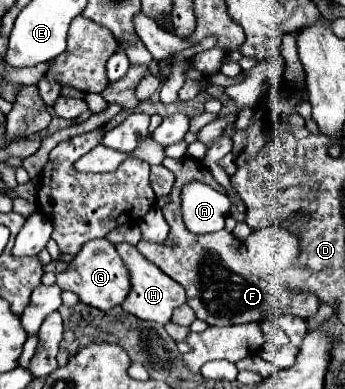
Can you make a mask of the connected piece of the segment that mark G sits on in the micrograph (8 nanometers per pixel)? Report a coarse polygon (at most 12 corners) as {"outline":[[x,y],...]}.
{"outline":[[107,239],[87,241],[57,285],[109,311],[129,273]]}

